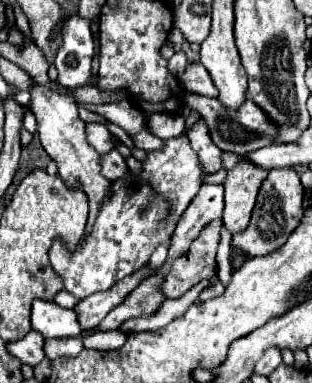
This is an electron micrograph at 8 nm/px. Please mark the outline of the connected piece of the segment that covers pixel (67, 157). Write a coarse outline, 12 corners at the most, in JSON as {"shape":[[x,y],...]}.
{"shape":[[38,85],[30,109],[58,175],[90,201],[92,227],[110,181],[86,143],[76,101]]}

